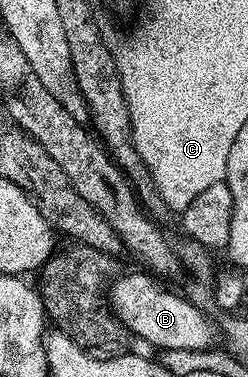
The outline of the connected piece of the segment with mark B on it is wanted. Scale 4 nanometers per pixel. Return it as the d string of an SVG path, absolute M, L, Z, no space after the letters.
M120 273L109 290L112 312L124 328L134 337L149 340L156 351L169 349L209 350L217 342L217 326L202 314L200 307L190 297L182 298L165 287L150 273Z

